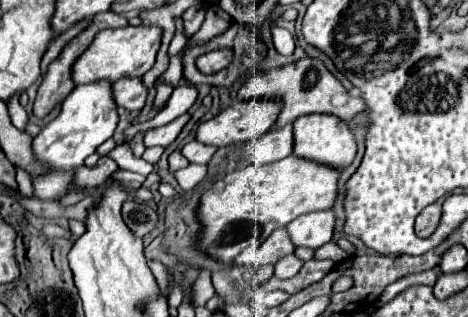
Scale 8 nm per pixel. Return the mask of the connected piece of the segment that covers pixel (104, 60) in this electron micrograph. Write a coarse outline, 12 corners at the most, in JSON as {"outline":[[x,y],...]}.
{"outline":[[159,27],[103,29],[73,63],[75,85],[141,77]]}

